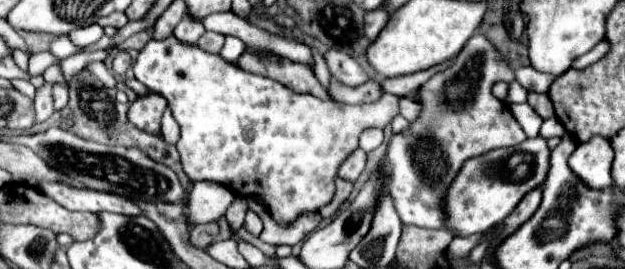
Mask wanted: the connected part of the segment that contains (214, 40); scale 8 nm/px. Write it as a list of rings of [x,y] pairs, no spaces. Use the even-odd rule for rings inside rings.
[[[207,31],[205,35],[201,35],[201,39],[199,39],[197,45],[203,47],[205,51],[209,51],[209,53],[219,53],[219,49],[223,47],[223,41],[225,41],[223,35],[217,35],[213,31]]]

